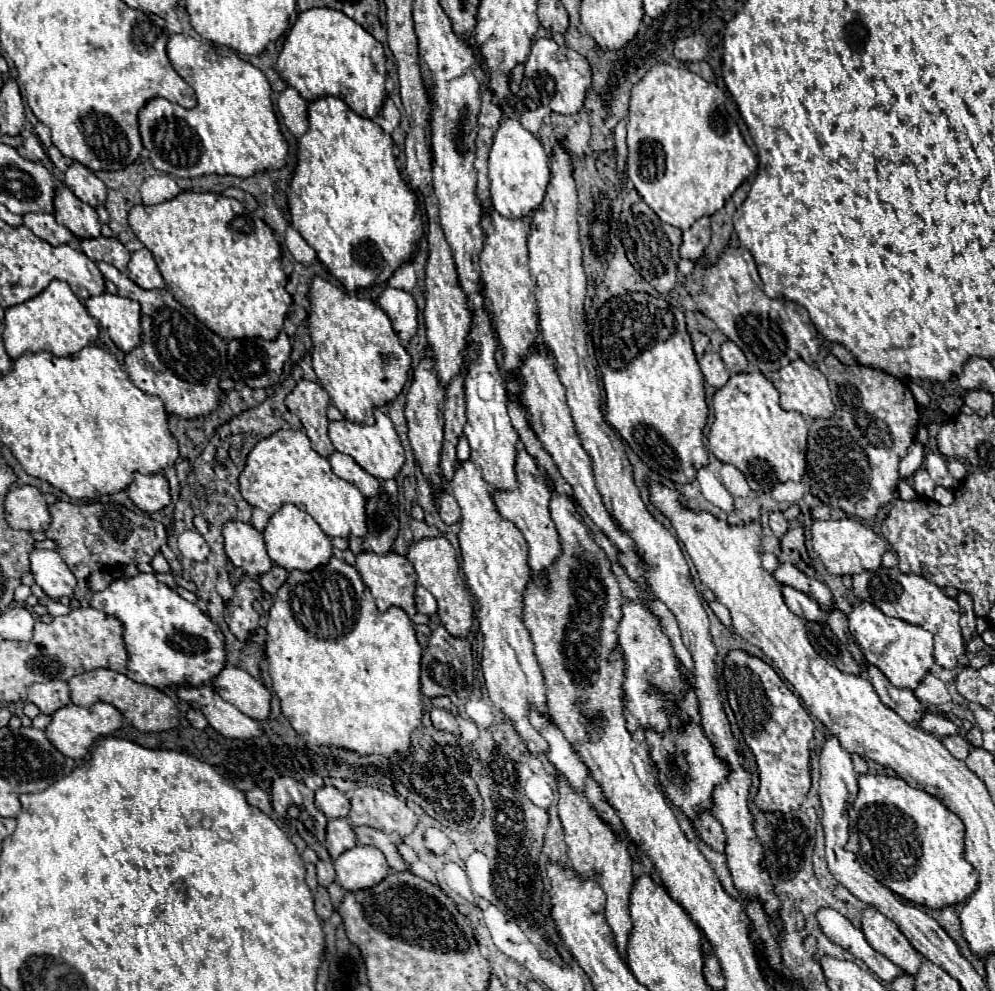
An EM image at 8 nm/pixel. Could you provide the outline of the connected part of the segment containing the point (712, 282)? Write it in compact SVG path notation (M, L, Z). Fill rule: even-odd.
M728 246L720 262L712 268L702 268L702 260L698 260L694 272L686 278L686 290L694 298L698 310L740 346L748 362L756 364L762 372L774 372L796 358L814 364L820 340L806 308L796 302L768 298L762 290L756 262L744 246Z

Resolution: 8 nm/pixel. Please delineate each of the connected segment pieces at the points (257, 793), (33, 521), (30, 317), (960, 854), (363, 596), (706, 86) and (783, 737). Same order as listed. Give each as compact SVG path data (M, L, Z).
M254 788L254 790L246 792L246 800L248 800L252 806L260 808L260 810L262 810L266 816L272 816L272 814L274 814L274 810L272 810L272 804L270 804L270 796L268 796L264 790L260 790L260 788Z
M12 486L4 500L6 522L12 528L36 532L50 526L50 512L42 492L34 486Z
M52 280L48 288L36 298L6 310L4 346L12 360L26 352L50 352L58 358L74 356L82 348L94 344L98 338L98 320L86 312L86 306L74 296L70 286L62 280Z
M858 776L858 796L850 808L850 840L846 850L854 852L862 870L888 886L894 894L916 906L942 910L944 906L964 902L978 886L978 872L964 860L964 824L936 796L906 784L898 776Z
M332 556L326 566L312 572L292 570L274 598L266 632L272 688L280 698L284 718L304 740L346 748L362 756L406 752L410 748L410 734L422 720L422 648L416 642L408 614L396 606L382 614L356 568Z
M656 64L632 88L628 178L662 222L688 230L698 218L724 208L734 190L756 172L758 158L746 146L736 116L732 98L684 66Z
M732 650L724 662L728 702L736 714L746 744L752 748L760 772L760 790L756 806L768 812L798 810L810 790L810 740L814 722L798 696L780 680L780 676L760 658L742 650Z

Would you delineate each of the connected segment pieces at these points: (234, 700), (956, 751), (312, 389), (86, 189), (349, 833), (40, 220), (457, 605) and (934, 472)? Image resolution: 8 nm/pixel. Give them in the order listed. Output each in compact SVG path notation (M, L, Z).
M224 668L212 682L214 690L242 714L254 720L268 720L272 696L262 682L240 668Z
M960 734L944 738L942 744L944 744L944 746L948 748L948 752L950 752L954 758L958 758L958 760L966 760L966 756L968 756L968 752L970 752L970 744L968 744L968 740L962 738Z
M300 380L296 388L286 396L286 406L292 414L296 414L312 442L312 448L324 456L330 458L336 450L328 438L328 416L326 408L330 404L328 392L318 382Z
M74 162L66 174L64 174L64 186L76 196L80 198L84 204L92 206L92 208L98 208L106 202L106 186L100 178L94 176L92 170L88 170L86 166Z
M346 818L330 820L326 828L326 850L332 858L338 858L342 852L356 846L356 834Z
M26 214L24 216L24 226L30 228L38 238L48 242L50 246L62 246L72 242L72 234L68 228L56 222L52 214Z
M444 536L424 538L410 546L406 558L412 562L412 566L418 574L418 584L424 586L428 592L432 592L434 598L438 600L438 618L440 618L442 626L452 636L466 638L466 634L470 632L470 626L472 626L472 594L460 576L456 550L452 548L452 544Z
M930 452L928 456L926 456L926 470L928 470L928 474L930 474L930 478L938 484L938 486L944 486L944 488L948 488L948 490L954 490L956 486L958 486L958 482L948 474L948 470L946 470L946 458L942 456L942 454L938 454L938 452Z

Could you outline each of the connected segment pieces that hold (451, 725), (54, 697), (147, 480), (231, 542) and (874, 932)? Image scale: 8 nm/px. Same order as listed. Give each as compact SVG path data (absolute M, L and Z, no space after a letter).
M432 708L432 724L438 728L438 730L446 730L446 732L452 732L452 734L458 734L458 722L456 722L456 716L448 710L442 710L442 708Z
M50 680L50 682L44 682L44 684L32 684L28 688L28 700L34 702L44 714L52 714L58 708L70 704L68 682Z
M134 474L132 484L126 488L130 500L146 514L158 512L170 504L170 488L168 480L162 474Z
M228 522L222 534L230 562L236 568L242 568L244 574L262 576L272 568L264 538L254 526L244 522Z
M866 908L862 916L862 932L868 940L868 944L884 954L888 960L904 968L908 974L916 974L922 958L914 950L914 946L906 940L906 936L898 930L898 926L888 920L884 914L880 914L876 908Z

